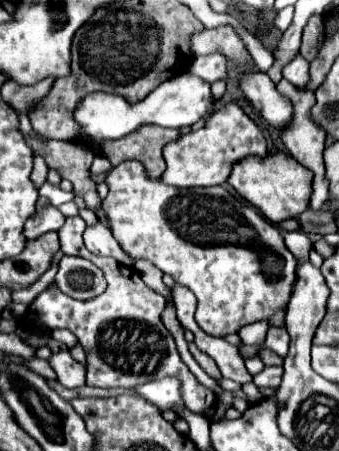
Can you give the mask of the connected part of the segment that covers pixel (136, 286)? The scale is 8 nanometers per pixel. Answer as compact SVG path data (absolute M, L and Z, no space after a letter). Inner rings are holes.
M79 216L67 218L59 236L61 252L67 256L87 258L95 266L99 266L105 274L107 290L93 300L81 301L65 296L63 292L59 292L55 282L51 282L29 306L25 322L29 322L31 326L43 326L49 330L57 330L57 328L71 330L79 338L79 344L83 346L83 350L87 352L87 384L89 386L135 388L155 378L177 376L181 380L185 406L195 414L205 414L205 410L211 408L217 398L209 394L209 390L189 372L189 368L183 364L175 348L171 334L165 330L161 322L165 298L153 292L141 280L141 274L135 268L123 266L113 258L103 258L89 252L83 244L83 232L85 232L83 218ZM119 320L131 320L131 324L109 324Z

